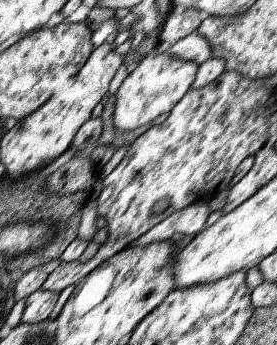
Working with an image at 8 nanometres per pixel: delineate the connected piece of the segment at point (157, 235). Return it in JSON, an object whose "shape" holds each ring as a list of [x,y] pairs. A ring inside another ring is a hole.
{"shape":[[[194,201],[188,207],[181,211],[176,211],[164,221],[157,224],[132,242],[135,247],[145,247],[151,243],[160,243],[166,241],[174,233],[181,235],[197,235],[205,227],[205,223],[210,216],[210,208],[207,203]]]}

